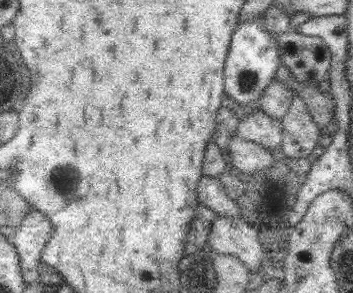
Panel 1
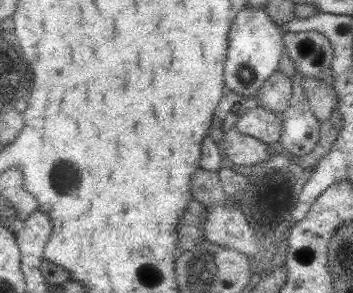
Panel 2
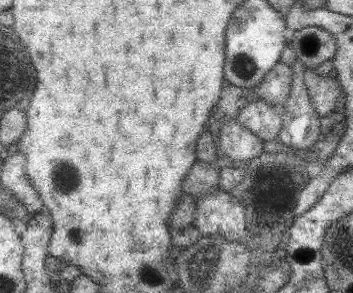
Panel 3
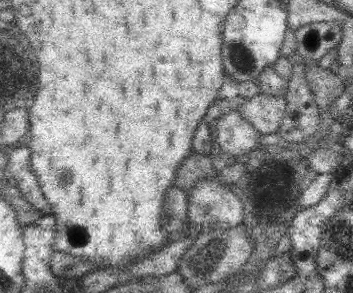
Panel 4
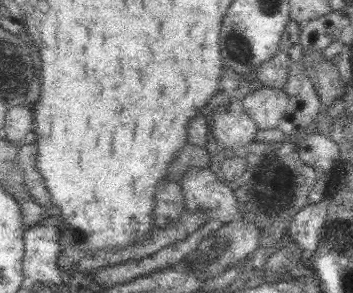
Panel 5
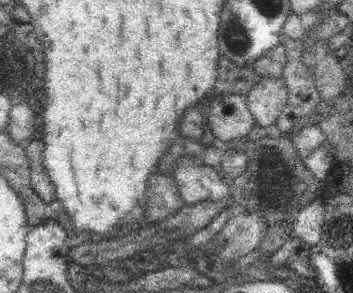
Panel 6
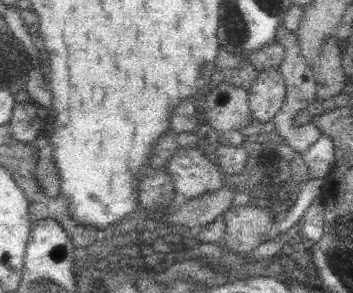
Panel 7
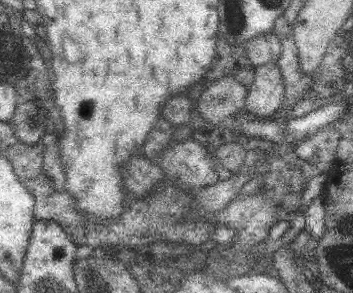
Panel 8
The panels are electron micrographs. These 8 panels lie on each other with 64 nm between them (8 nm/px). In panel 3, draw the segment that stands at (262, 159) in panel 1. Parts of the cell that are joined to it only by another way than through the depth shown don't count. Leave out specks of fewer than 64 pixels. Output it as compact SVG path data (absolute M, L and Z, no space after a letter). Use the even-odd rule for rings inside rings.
M237 118L221 126L219 138L215 140L215 144L219 148L219 154L227 156L233 162L237 160L251 162L251 160L265 158L263 140L257 138L249 128L241 126Z

